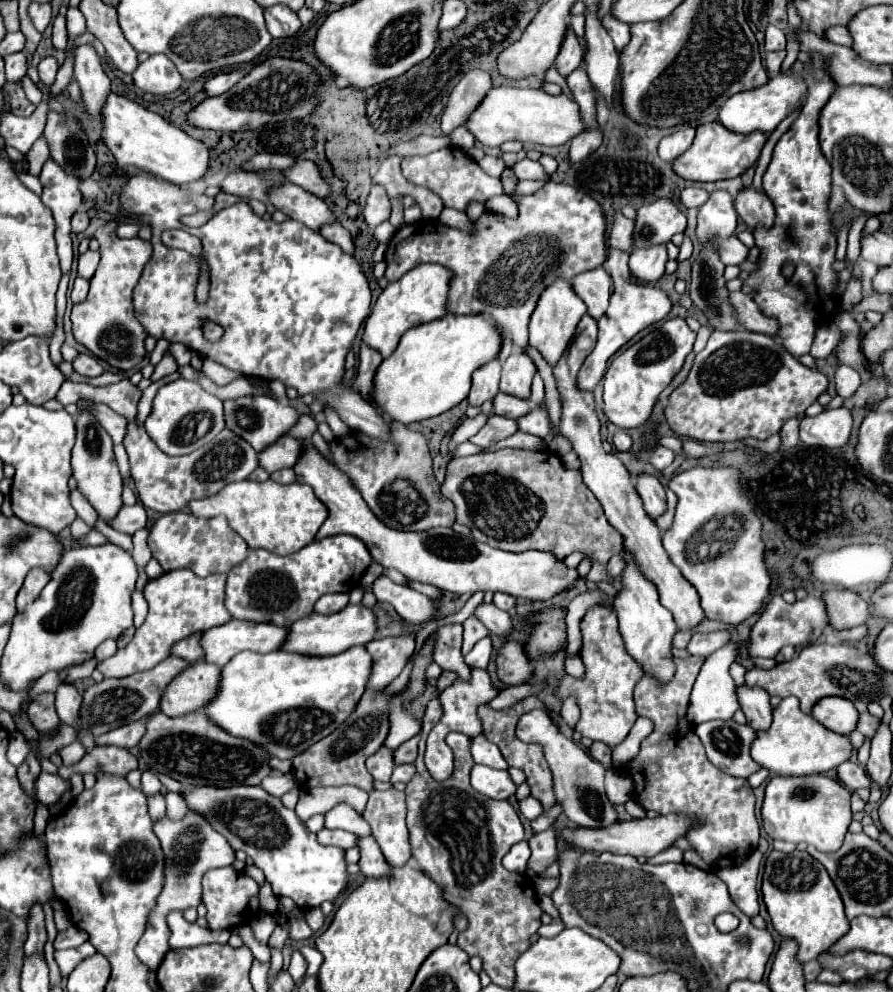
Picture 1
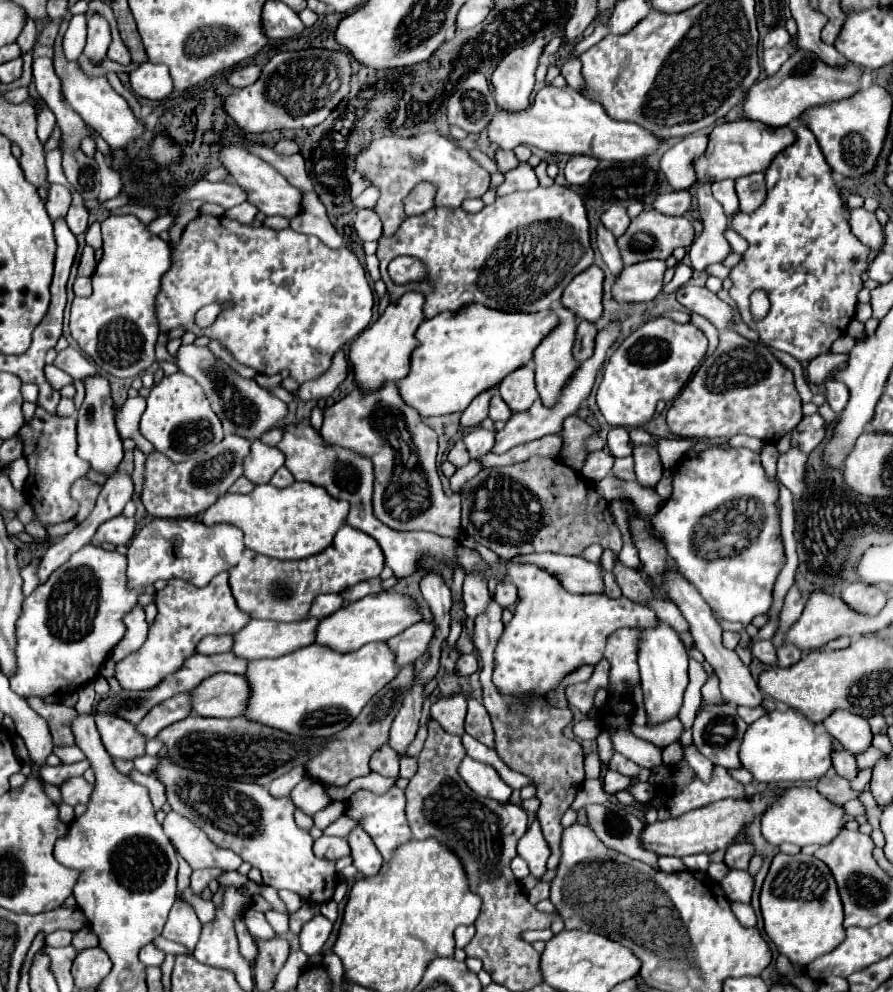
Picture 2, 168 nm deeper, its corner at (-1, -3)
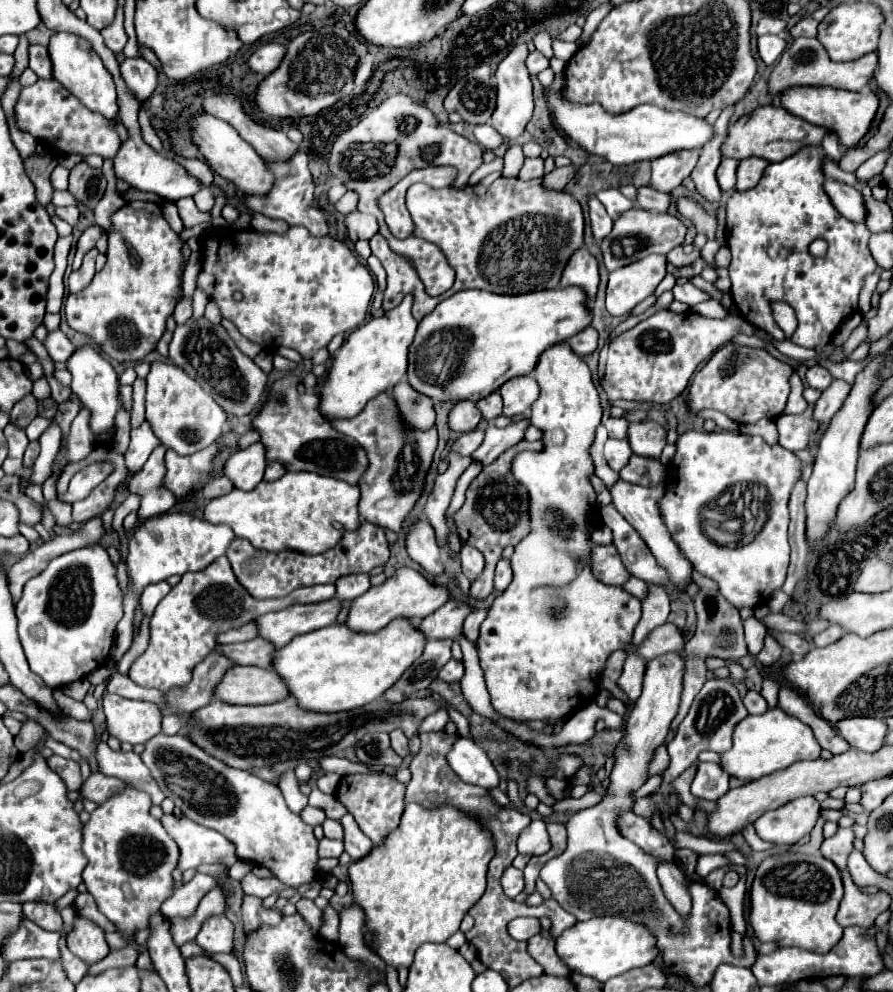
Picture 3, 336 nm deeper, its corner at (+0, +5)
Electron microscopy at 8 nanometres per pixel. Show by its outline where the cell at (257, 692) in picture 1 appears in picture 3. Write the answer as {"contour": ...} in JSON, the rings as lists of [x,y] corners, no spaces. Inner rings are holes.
{"contour":[[[405,618],[391,620],[379,632],[355,632],[347,626],[327,628],[295,636],[273,660],[273,670],[285,680],[299,706],[313,712],[345,712],[361,708],[385,694],[403,672],[423,654],[425,636]]]}

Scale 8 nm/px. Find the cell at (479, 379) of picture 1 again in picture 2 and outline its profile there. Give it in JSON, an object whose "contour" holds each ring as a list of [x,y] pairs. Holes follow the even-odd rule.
{"contour":[[[496,388],[484,390],[482,394],[478,394],[478,398],[474,398],[470,402],[470,406],[462,412],[462,420],[460,420],[462,426],[478,426],[488,416],[488,404],[490,404],[490,398],[492,398],[494,390]]]}

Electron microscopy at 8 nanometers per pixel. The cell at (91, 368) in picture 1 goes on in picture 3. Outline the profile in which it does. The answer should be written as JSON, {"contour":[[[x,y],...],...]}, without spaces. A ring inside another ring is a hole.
{"contour":[[[53,330],[47,334],[43,346],[47,348],[47,354],[55,360],[55,362],[67,362],[69,356],[75,352],[75,346],[71,344],[71,340],[61,332],[61,330]]]}

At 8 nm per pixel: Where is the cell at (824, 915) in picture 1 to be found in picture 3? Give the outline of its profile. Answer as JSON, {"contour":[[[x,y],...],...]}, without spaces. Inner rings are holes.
{"contour":[[[781,854],[781,856],[767,856],[755,874],[751,884],[751,910],[749,910],[749,924],[753,934],[759,942],[775,942],[777,946],[797,946],[809,952],[829,952],[843,936],[843,928],[837,924],[835,914],[839,902],[843,898],[843,882],[839,868],[823,858],[821,854]]]}

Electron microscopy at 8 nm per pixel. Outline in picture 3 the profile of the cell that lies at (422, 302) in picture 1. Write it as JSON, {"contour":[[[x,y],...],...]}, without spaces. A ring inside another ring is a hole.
{"contour":[[[405,296],[397,308],[385,312],[383,318],[371,318],[369,322],[361,324],[343,342],[319,392],[319,412],[327,422],[331,422],[331,418],[353,418],[371,398],[391,390],[405,378],[407,350],[417,330],[417,320],[411,316],[411,304],[413,296]]]}

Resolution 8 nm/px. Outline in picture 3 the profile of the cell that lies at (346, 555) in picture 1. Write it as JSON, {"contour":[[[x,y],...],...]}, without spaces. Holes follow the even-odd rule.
{"contour":[[[363,522],[359,530],[343,534],[343,540],[335,548],[317,556],[307,556],[293,550],[263,552],[263,550],[255,550],[251,542],[243,538],[233,538],[227,550],[227,558],[231,562],[231,568],[239,584],[245,586],[253,598],[281,598],[301,586],[333,584],[337,578],[347,574],[371,572],[375,566],[383,566],[389,560],[389,544],[383,530],[379,530],[369,522]]]}

